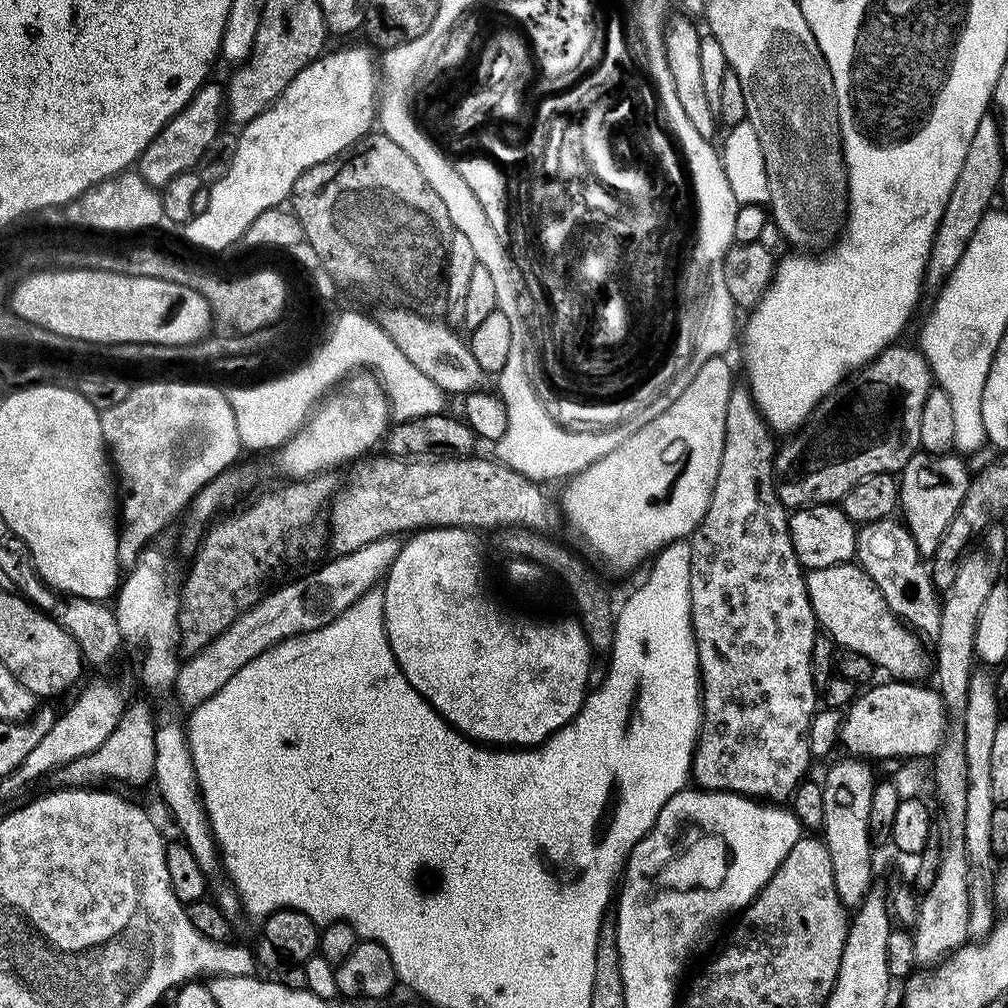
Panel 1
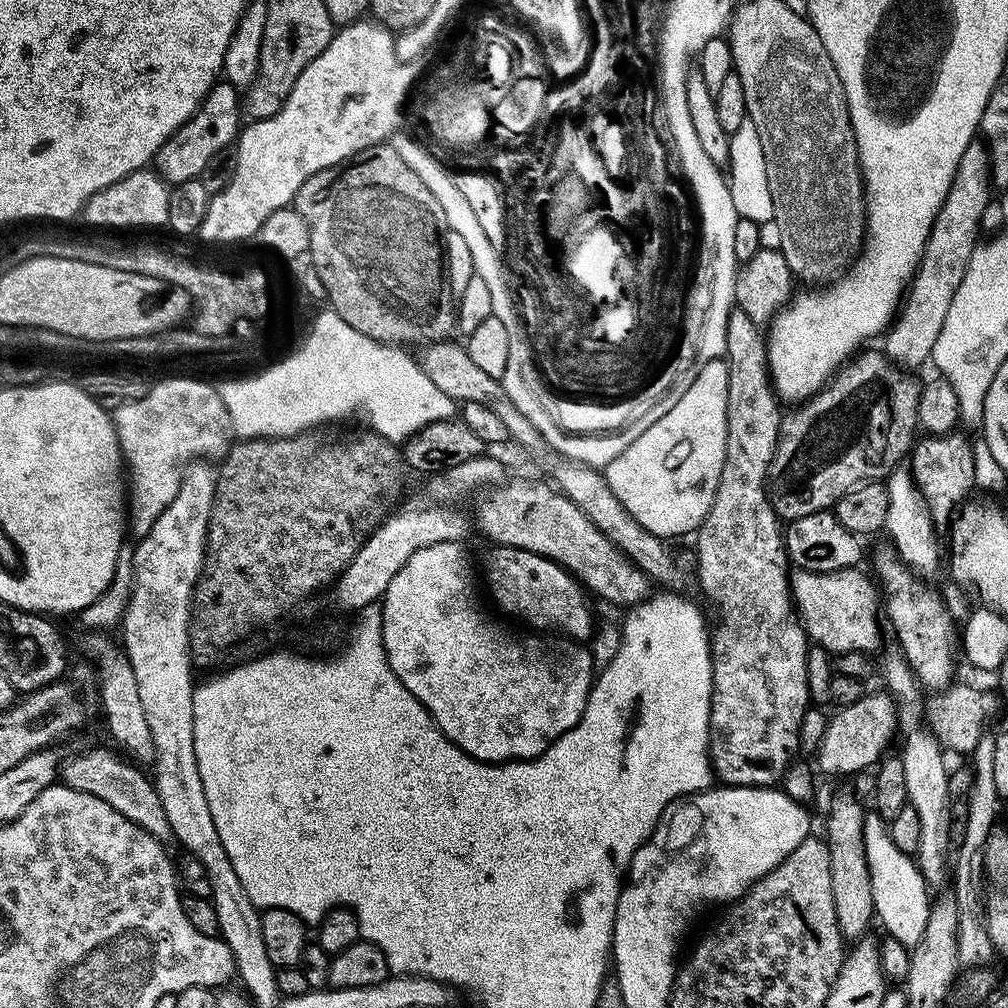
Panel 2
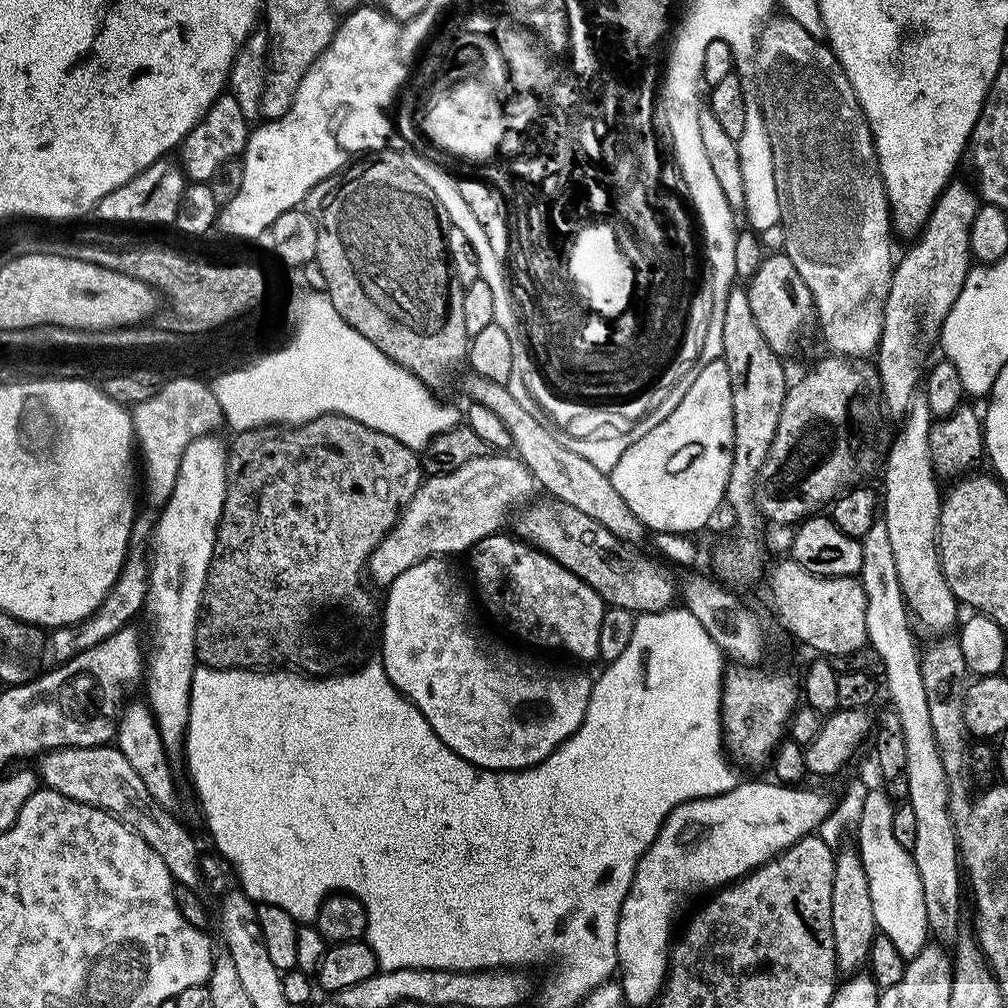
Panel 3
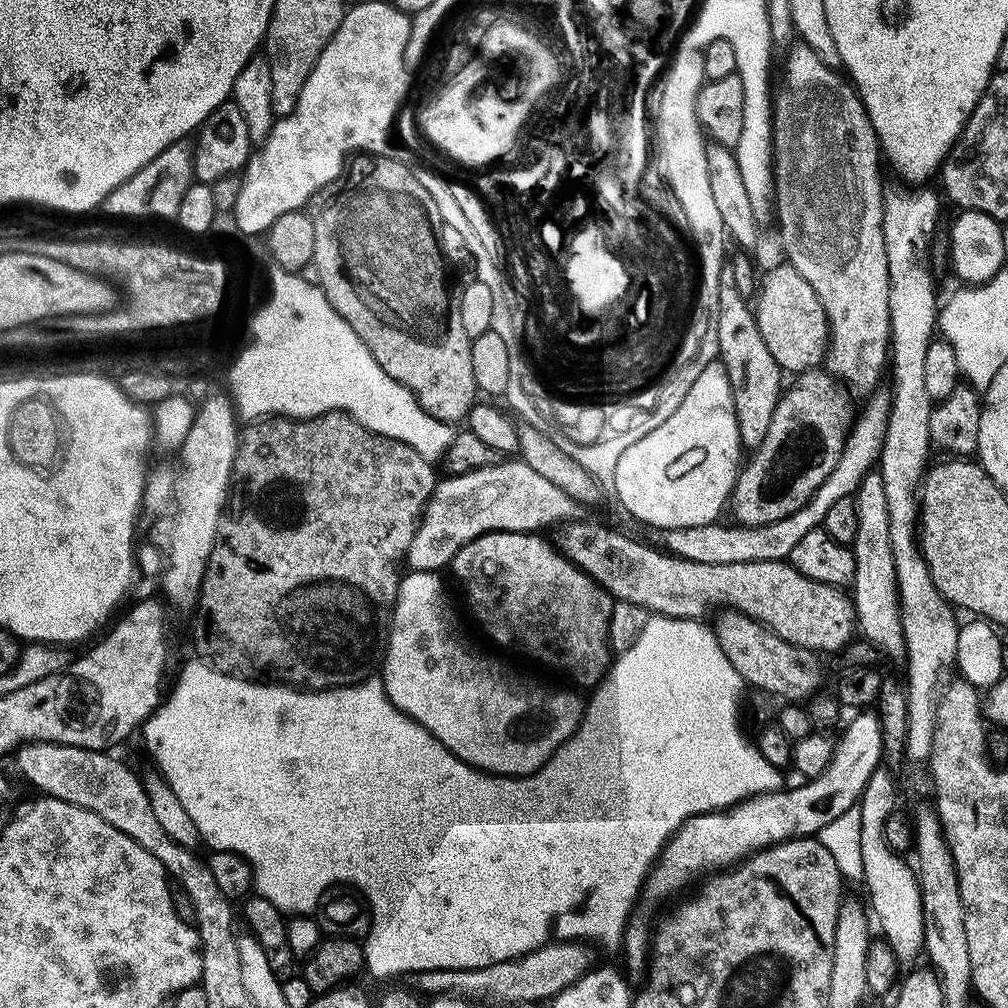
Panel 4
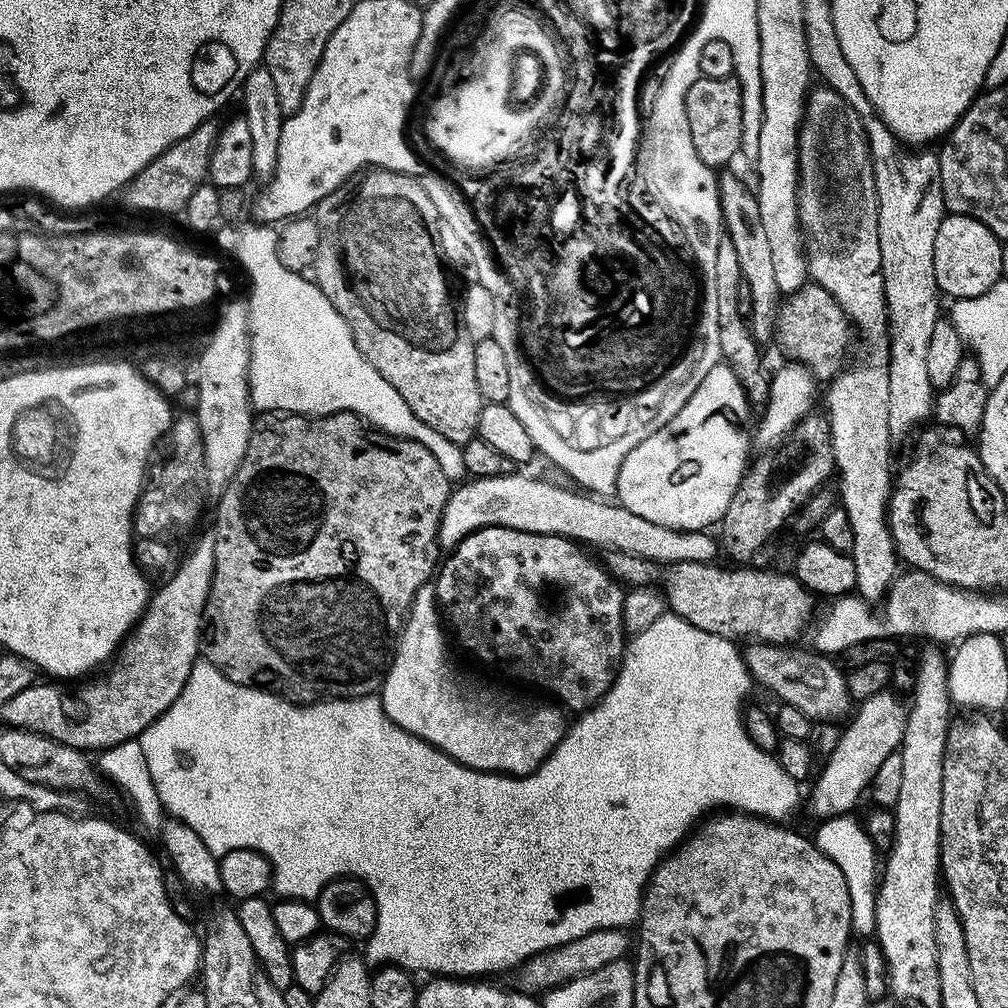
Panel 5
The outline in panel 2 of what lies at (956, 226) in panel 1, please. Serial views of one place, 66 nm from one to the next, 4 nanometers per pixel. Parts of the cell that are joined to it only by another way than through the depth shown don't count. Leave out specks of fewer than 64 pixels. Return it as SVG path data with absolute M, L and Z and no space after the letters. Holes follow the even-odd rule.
M973 142L970 146L966 146L962 158L958 158L958 170L954 170L954 178L950 182L946 202L942 202L942 208L938 210L938 216L934 218L934 226L928 235L920 265L913 272L902 297L902 303L883 337L883 340L885 339L882 345L883 351L893 364L905 370L916 370L919 364L929 363L934 342L938 340L938 334L942 332L942 322L946 322L946 310L950 310L950 302L954 302L954 290L962 286L962 274L966 274L966 266L981 239L982 214L985 213L986 204L992 199L994 199L994 185L992 164L988 161L988 149L983 143Z

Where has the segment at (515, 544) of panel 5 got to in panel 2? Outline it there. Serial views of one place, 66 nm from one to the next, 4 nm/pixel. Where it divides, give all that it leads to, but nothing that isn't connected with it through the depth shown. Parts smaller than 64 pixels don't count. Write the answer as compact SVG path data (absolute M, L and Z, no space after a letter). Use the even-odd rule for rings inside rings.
M507 544L489 549L484 556L484 580L502 611L517 616L522 623L532 627L529 629L544 634L559 634L577 642L587 641L593 635L589 593L571 572L530 550L510 548Z

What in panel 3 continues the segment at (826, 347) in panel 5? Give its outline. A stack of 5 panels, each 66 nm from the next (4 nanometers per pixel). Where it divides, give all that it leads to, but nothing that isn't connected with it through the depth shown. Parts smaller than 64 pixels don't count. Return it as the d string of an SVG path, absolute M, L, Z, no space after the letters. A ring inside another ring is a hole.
M780 250L773 256L772 253L765 255L756 272L747 280L746 287L750 311L758 321L758 330L762 330L766 342L770 342L770 350L787 354L796 344L796 335L814 320L812 295L798 270L794 270L794 262Z

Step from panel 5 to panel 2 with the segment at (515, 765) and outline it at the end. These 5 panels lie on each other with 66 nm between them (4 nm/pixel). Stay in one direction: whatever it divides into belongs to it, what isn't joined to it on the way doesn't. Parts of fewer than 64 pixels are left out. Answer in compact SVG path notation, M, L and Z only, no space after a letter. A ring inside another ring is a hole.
M438 542L434 546L426 546L412 555L406 566L398 570L398 574L394 574L390 586L382 597L384 609L382 638L386 646L386 658L390 662L390 670L398 674L398 682L402 682L402 686L406 686L406 690L410 690L410 694L414 694L414 698L418 698L418 702L426 706L432 720L440 727L446 739L452 744L457 744L466 755L473 756L476 760L485 760L487 764L506 764L509 760L534 760L582 718L594 683L592 654L583 643L575 640L545 638L540 634L519 636L516 632L507 632L506 629L500 628L498 621L488 620L483 606L480 605L480 596L476 593L476 580L472 577L472 560L468 557L464 546L460 542Z

